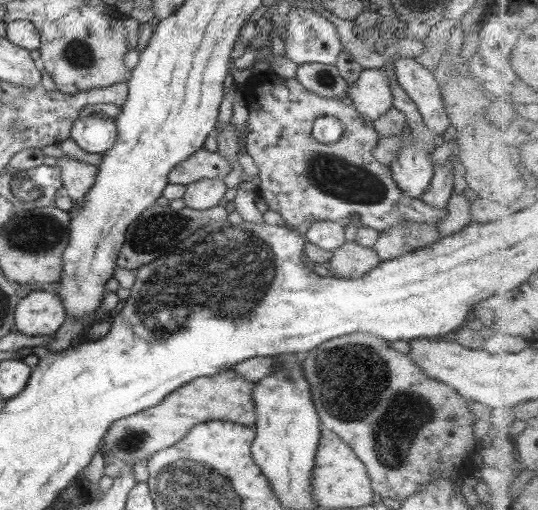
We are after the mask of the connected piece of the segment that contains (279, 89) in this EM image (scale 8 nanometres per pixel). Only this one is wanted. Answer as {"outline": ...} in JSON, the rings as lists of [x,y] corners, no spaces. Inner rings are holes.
{"outline":[[[258,69],[252,77],[249,77],[245,85],[241,88],[247,95],[247,108],[249,110],[249,120],[247,121],[247,124],[249,124],[249,131],[247,131],[246,135],[247,140],[245,149],[246,153],[253,159],[255,166],[258,168],[260,174],[259,190],[261,192],[261,197],[265,199],[267,206],[269,206],[269,210],[278,212],[291,226],[298,227],[299,224],[303,224],[303,222],[307,222],[307,220],[313,220],[313,222],[331,221],[340,224],[342,227],[346,227],[353,220],[356,220],[358,221],[358,224],[372,228],[377,232],[383,232],[392,226],[399,226],[400,224],[415,222],[437,224],[441,220],[445,220],[446,214],[448,213],[446,208],[439,210],[437,207],[431,206],[430,204],[423,202],[421,199],[405,196],[404,193],[400,191],[397,183],[393,180],[392,170],[390,167],[386,167],[375,158],[374,150],[376,149],[380,136],[374,129],[374,122],[369,120],[369,118],[363,118],[363,116],[355,110],[355,106],[351,104],[351,100],[349,100],[347,93],[343,93],[341,97],[327,98],[324,96],[319,96],[318,94],[307,90],[307,88],[305,88],[296,78],[287,79],[270,70],[264,69]],[[325,115],[330,115],[337,118],[339,123],[343,126],[342,137],[337,142],[331,144],[323,144],[322,142],[315,140],[315,137],[312,135],[312,126],[315,123],[315,120]]]}

